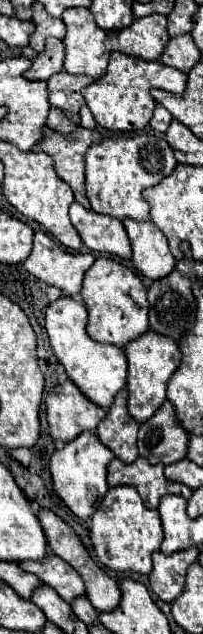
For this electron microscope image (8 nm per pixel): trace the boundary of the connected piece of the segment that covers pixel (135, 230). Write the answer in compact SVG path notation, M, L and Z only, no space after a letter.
M126 218L122 224L132 242L132 264L136 266L136 270L150 280L168 276L176 260L170 254L168 242L162 232L150 220L138 222Z

